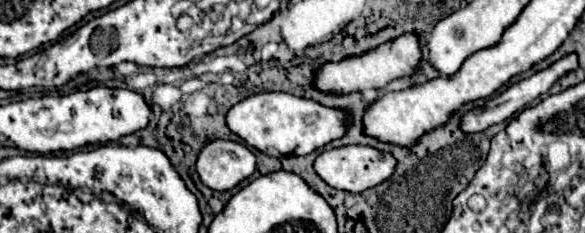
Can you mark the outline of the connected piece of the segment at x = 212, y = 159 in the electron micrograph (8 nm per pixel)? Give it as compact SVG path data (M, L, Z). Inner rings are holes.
M213 140L209 142L197 158L197 174L205 186L211 190L231 190L241 180L255 172L257 158L253 152L233 140Z

